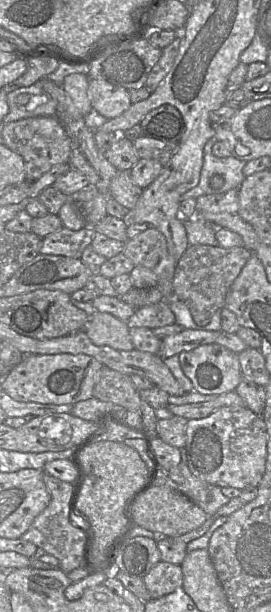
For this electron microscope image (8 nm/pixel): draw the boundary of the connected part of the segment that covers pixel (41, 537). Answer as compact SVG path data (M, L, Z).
M47 473L44 474L43 478L50 494L50 502L20 538L33 543L47 554L57 558L59 569L68 574L85 563L84 555L87 549L88 536L71 523L69 511L71 485Z

